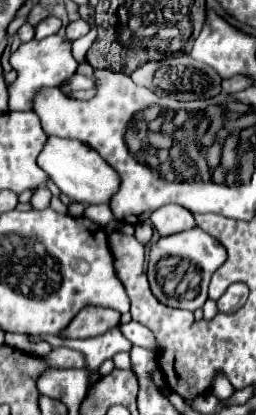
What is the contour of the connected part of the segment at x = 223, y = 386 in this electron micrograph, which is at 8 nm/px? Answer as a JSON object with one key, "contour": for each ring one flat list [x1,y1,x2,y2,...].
{"contour":[[217,375,215,381,213,381,213,387,211,387,211,393,213,393,215,397,219,397,219,399,221,399,221,397,223,397,223,399,229,399,229,397,233,397,235,389,233,389,233,385,229,383,227,377]]}

